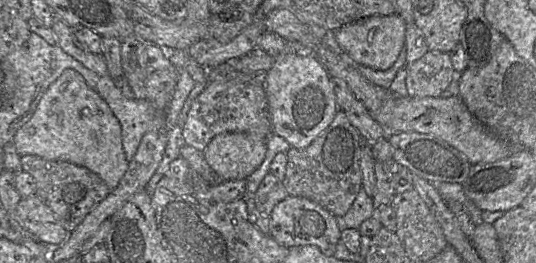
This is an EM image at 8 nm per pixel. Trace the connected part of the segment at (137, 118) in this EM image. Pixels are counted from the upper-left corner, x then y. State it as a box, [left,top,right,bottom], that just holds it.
[35,46,156,162]

